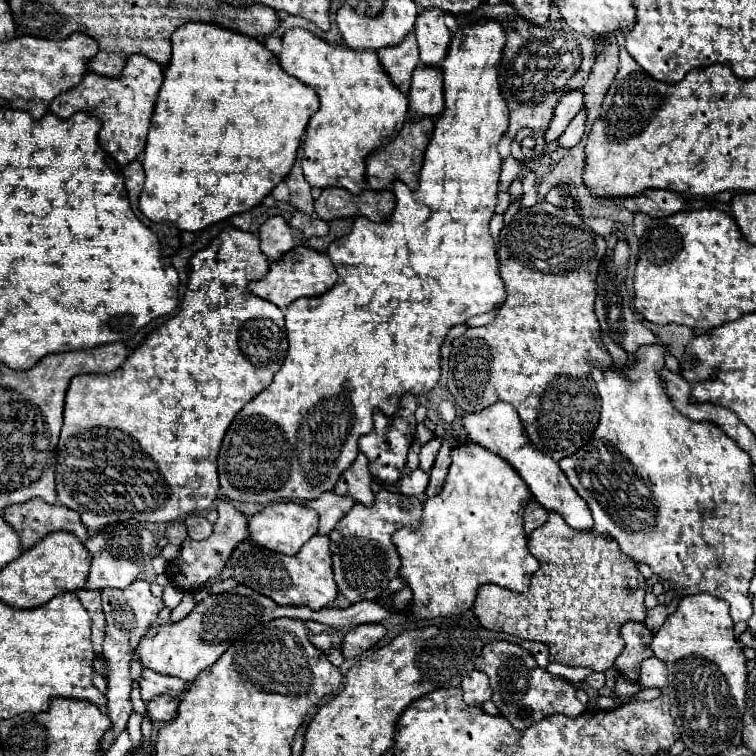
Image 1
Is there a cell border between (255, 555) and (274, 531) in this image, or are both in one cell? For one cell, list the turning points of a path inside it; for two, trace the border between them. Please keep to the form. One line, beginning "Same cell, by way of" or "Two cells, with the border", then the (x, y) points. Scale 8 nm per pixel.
Two cells, with the border (249, 537), (252, 542), (264, 548), (293, 556), (302, 549), (302, 546), (314, 534), (318, 533)

